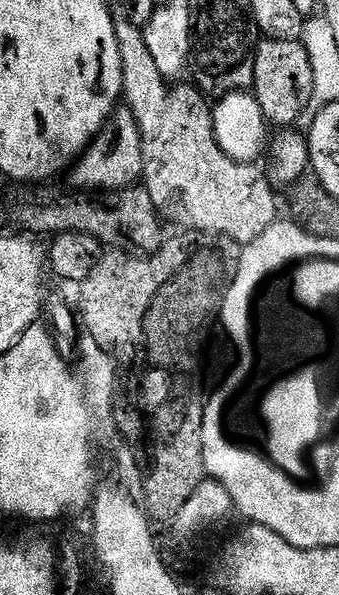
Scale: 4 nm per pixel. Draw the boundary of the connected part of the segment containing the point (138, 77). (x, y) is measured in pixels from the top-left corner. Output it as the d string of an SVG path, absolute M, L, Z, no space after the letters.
M123 18L116 20L116 37L118 38L118 50L122 54L122 78L124 79L124 95L123 99L128 100L127 107L130 109L132 117L136 120L136 124L140 127L140 141L142 142L142 158L144 159L144 171L142 173L142 187L150 194L150 198L154 202L154 206L165 217L176 215L184 224L189 224L192 228L197 228L200 232L209 232L212 236L224 236L234 240L239 246L247 246L253 244L262 234L266 232L270 225L275 224L279 219L278 206L274 196L274 186L269 182L267 173L260 169L256 169L255 163L239 164L237 160L231 160L230 157L220 147L216 141L214 134L214 122L212 121L211 103L207 104L205 93L191 83L177 83L170 86L169 81L164 79L164 75L160 73L158 68L154 66L154 58L150 58L150 52L146 50L146 38L141 29L135 28L129 20Z

